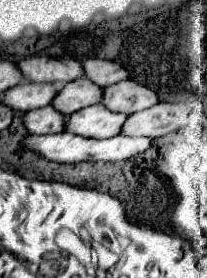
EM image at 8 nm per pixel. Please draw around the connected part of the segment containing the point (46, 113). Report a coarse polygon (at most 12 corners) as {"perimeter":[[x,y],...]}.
{"perimeter":[[51,105],[23,113],[33,135],[61,133],[63,119]]}

